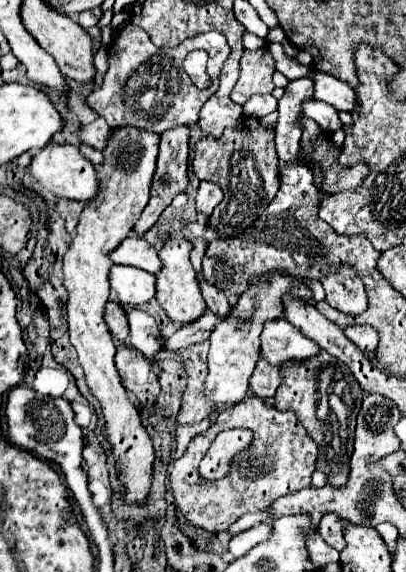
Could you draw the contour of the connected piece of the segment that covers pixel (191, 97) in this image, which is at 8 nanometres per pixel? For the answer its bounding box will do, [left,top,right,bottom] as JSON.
[88,23,230,135]

